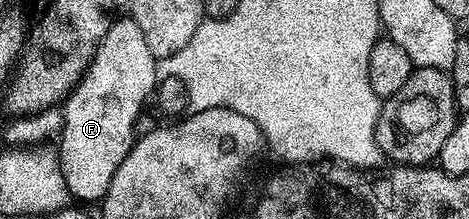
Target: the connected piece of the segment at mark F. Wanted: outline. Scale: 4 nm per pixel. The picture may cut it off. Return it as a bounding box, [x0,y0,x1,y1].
[56,18,159,202]

